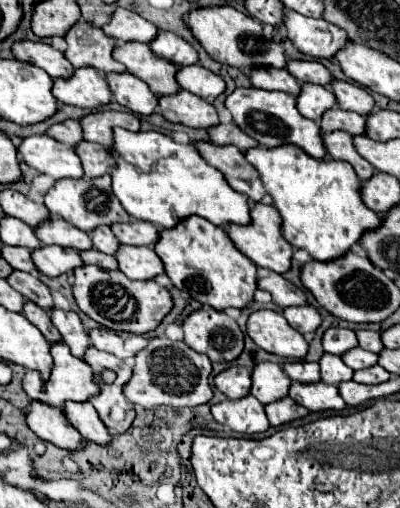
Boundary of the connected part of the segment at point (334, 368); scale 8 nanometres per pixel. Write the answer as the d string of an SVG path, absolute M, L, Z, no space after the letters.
M325 353L321 357L319 365L321 365L321 379L329 385L339 385L343 381L351 381L351 377L353 377L353 371L337 355Z

